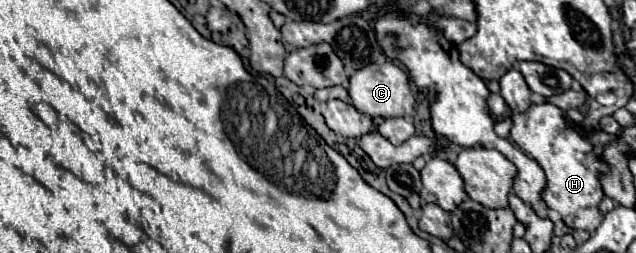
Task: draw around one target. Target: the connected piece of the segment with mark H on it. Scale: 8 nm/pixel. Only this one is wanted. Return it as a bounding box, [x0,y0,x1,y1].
[511,103,613,233]

